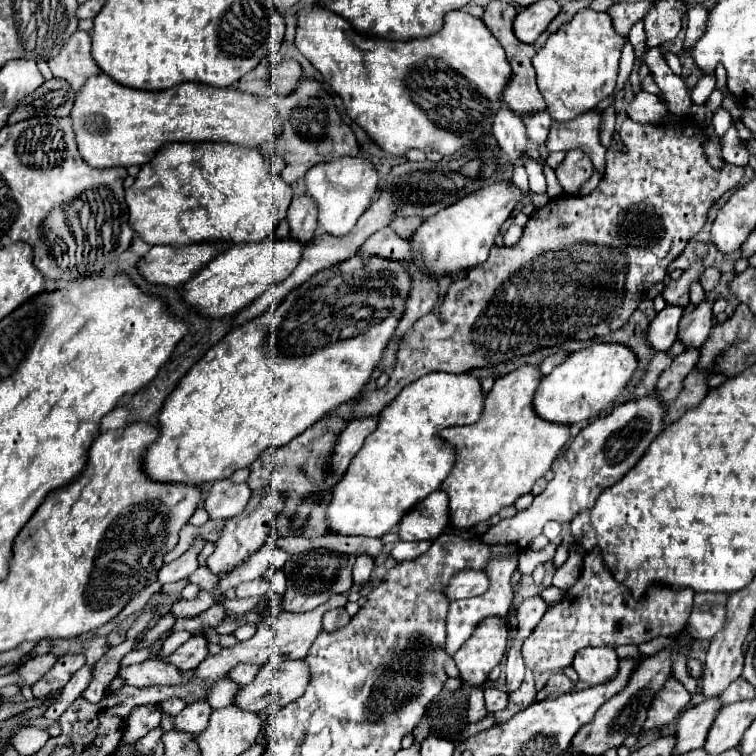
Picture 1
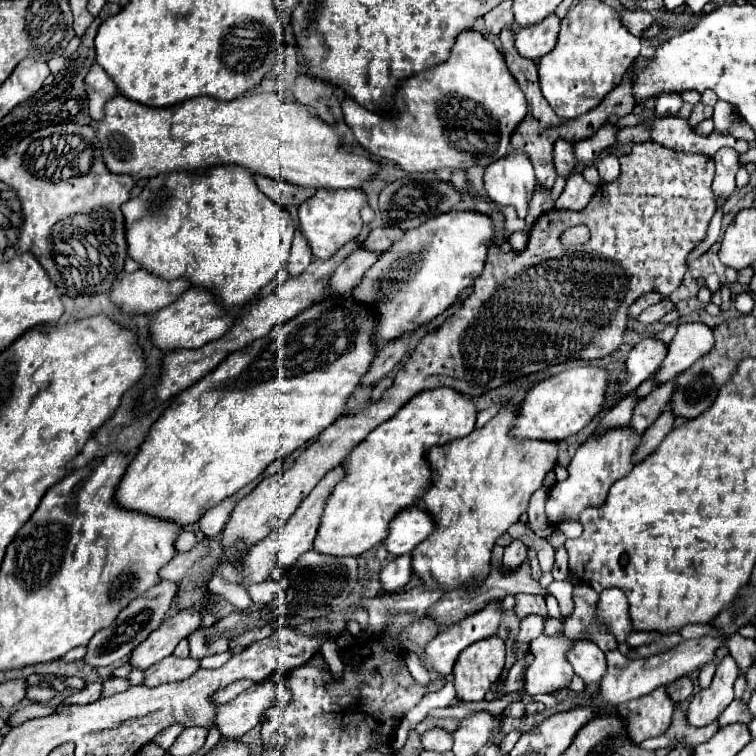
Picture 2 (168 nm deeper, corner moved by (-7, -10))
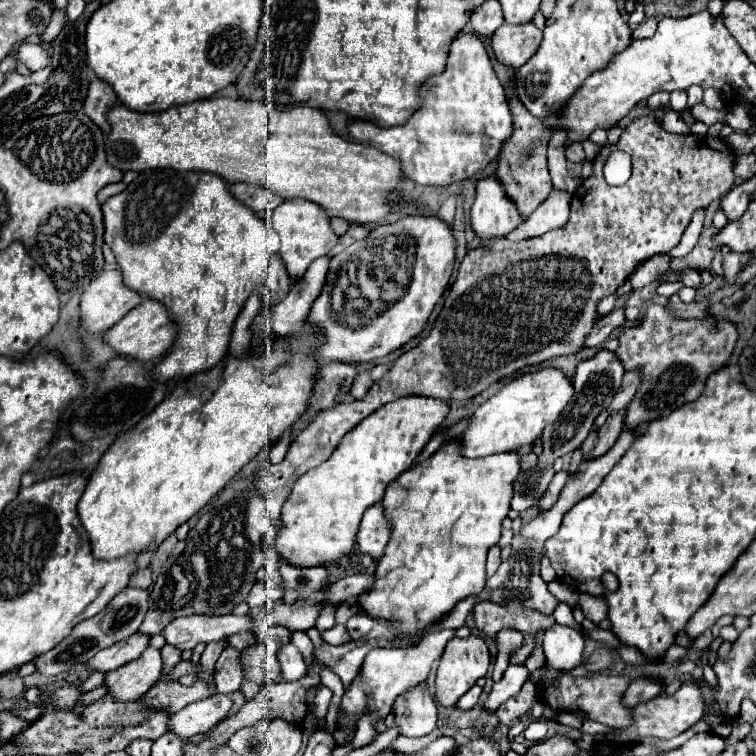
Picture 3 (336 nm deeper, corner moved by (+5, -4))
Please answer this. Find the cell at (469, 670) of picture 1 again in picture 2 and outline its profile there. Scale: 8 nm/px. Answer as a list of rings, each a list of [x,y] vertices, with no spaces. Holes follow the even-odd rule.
[[[498,636],[484,638],[464,652],[456,660],[454,686],[456,696],[466,702],[484,700],[490,686],[500,678],[506,660],[506,642]]]

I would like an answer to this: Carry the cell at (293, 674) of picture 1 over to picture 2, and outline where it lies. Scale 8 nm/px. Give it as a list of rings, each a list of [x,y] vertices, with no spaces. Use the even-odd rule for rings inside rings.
[[[282,680],[258,682],[244,694],[236,696],[232,702],[220,706],[216,714],[216,726],[220,728],[222,736],[240,738],[250,732],[262,720],[262,716],[266,716],[278,698],[282,700],[282,706],[292,700],[292,692]]]

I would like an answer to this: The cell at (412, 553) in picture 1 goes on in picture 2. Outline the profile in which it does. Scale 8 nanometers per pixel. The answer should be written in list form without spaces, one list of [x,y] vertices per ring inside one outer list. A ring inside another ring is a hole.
[[[404,554],[400,558],[390,558],[382,572],[380,572],[380,582],[384,590],[398,590],[406,586],[412,578],[412,554]]]

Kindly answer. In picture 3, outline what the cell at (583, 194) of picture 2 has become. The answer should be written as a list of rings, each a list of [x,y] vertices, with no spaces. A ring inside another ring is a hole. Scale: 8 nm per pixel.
[[[552,190],[550,196],[544,200],[544,204],[540,204],[540,208],[536,208],[536,212],[524,224],[520,224],[516,230],[508,233],[506,238],[519,242],[562,228],[568,222],[570,200],[572,196],[564,196],[564,192]]]

